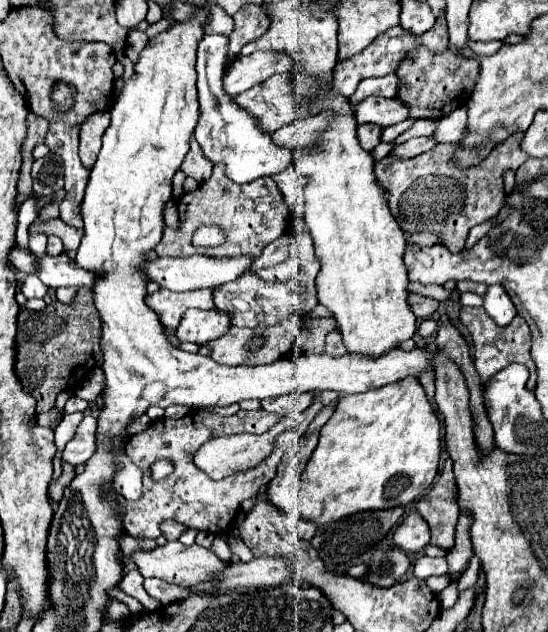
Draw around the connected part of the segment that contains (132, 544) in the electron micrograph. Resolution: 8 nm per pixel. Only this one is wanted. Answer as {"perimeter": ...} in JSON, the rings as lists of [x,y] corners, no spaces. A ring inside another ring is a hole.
{"perimeter":[[[127,534],[121,538],[121,550],[127,556],[131,556],[131,552],[137,552],[137,550],[151,550],[153,546],[157,546],[155,540],[137,540],[137,538],[131,538]]]}

